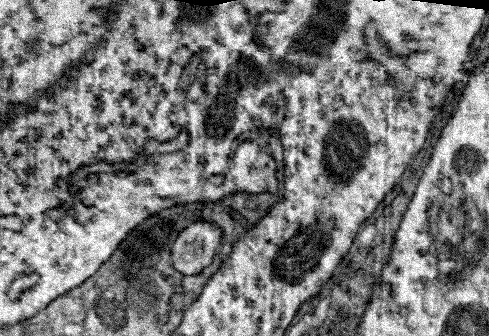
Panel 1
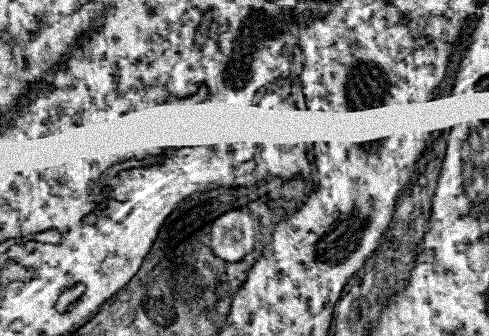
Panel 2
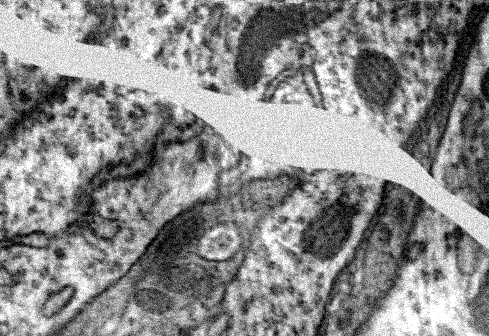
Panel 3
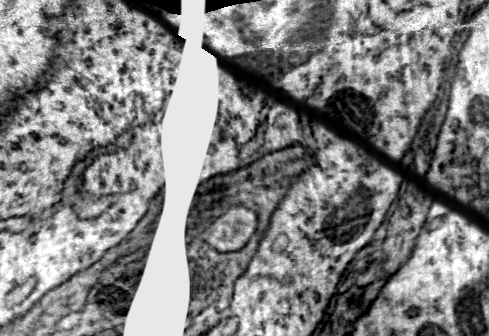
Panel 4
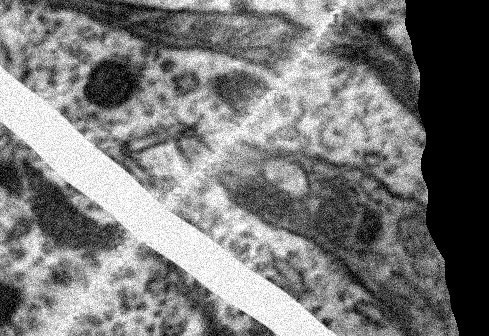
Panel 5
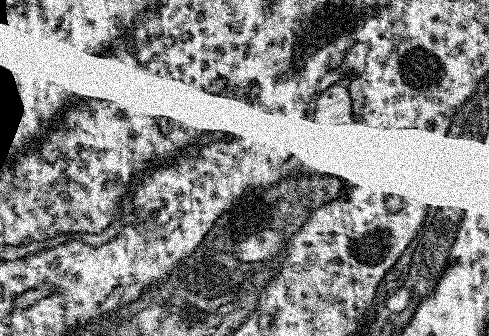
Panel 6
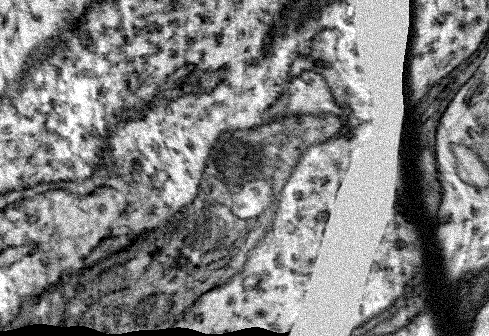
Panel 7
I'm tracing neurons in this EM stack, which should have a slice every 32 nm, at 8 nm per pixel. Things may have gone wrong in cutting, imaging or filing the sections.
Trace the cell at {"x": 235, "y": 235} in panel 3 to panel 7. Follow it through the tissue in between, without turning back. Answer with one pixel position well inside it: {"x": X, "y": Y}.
{"x": 253, "y": 201}

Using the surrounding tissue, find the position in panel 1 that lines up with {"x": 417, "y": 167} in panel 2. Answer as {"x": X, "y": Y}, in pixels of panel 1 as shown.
{"x": 384, "y": 199}

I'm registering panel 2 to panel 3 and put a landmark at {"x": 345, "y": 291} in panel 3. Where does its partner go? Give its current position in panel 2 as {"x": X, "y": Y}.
{"x": 354, "y": 291}

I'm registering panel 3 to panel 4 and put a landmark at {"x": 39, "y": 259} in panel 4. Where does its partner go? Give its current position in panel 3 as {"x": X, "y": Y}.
{"x": 71, "y": 271}

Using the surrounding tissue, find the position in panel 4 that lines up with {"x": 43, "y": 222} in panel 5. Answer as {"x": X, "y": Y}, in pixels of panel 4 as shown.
{"x": 251, "y": 59}

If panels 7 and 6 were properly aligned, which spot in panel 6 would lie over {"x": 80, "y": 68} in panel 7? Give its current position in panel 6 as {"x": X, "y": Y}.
{"x": 113, "y": 109}

